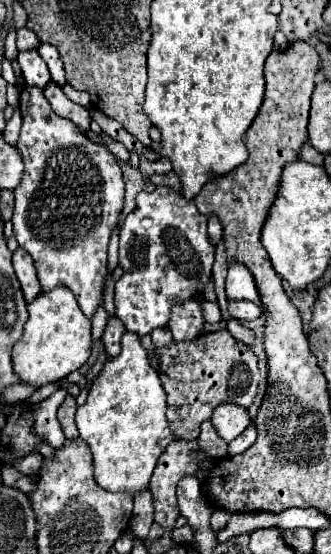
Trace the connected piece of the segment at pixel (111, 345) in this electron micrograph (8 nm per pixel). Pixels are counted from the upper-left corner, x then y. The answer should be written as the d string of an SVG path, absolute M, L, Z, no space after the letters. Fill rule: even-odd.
M114 317L108 319L108 325L106 325L104 335L102 335L102 343L104 343L104 347L106 347L108 359L120 355L120 339L122 339L124 331L126 331L126 329L124 329L124 325L120 323L120 319L114 319Z

